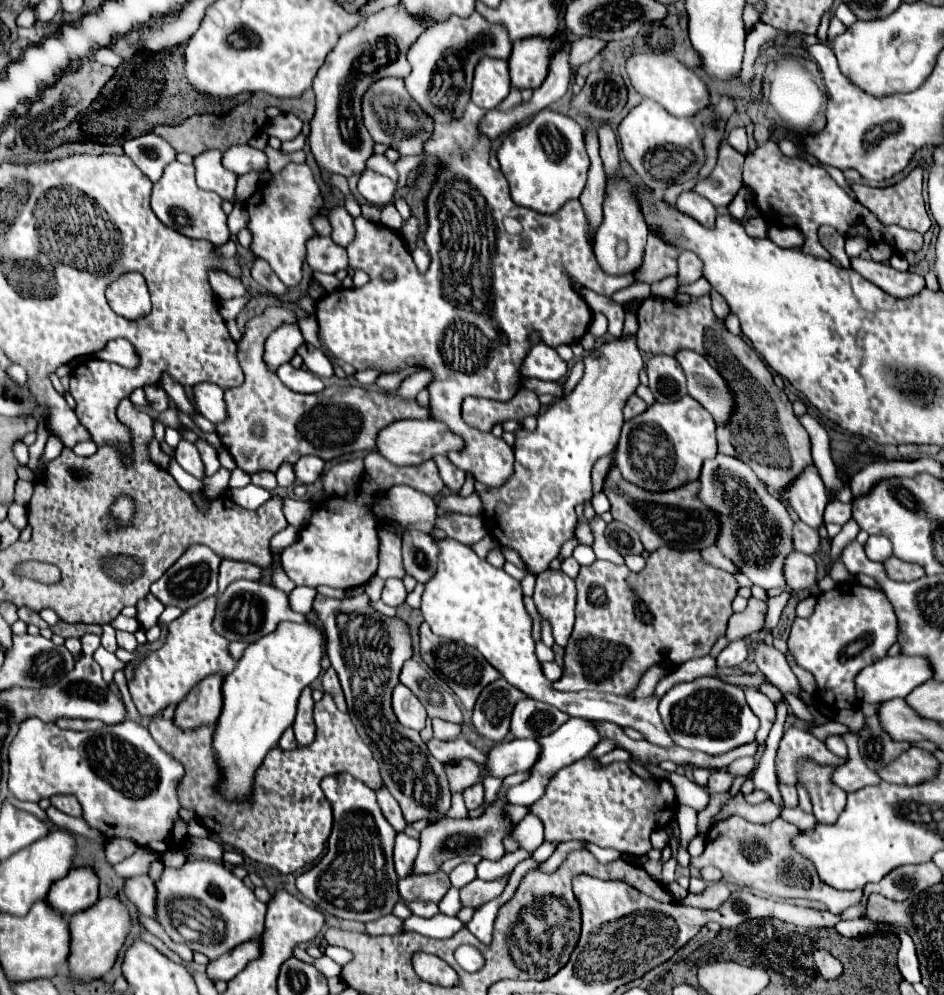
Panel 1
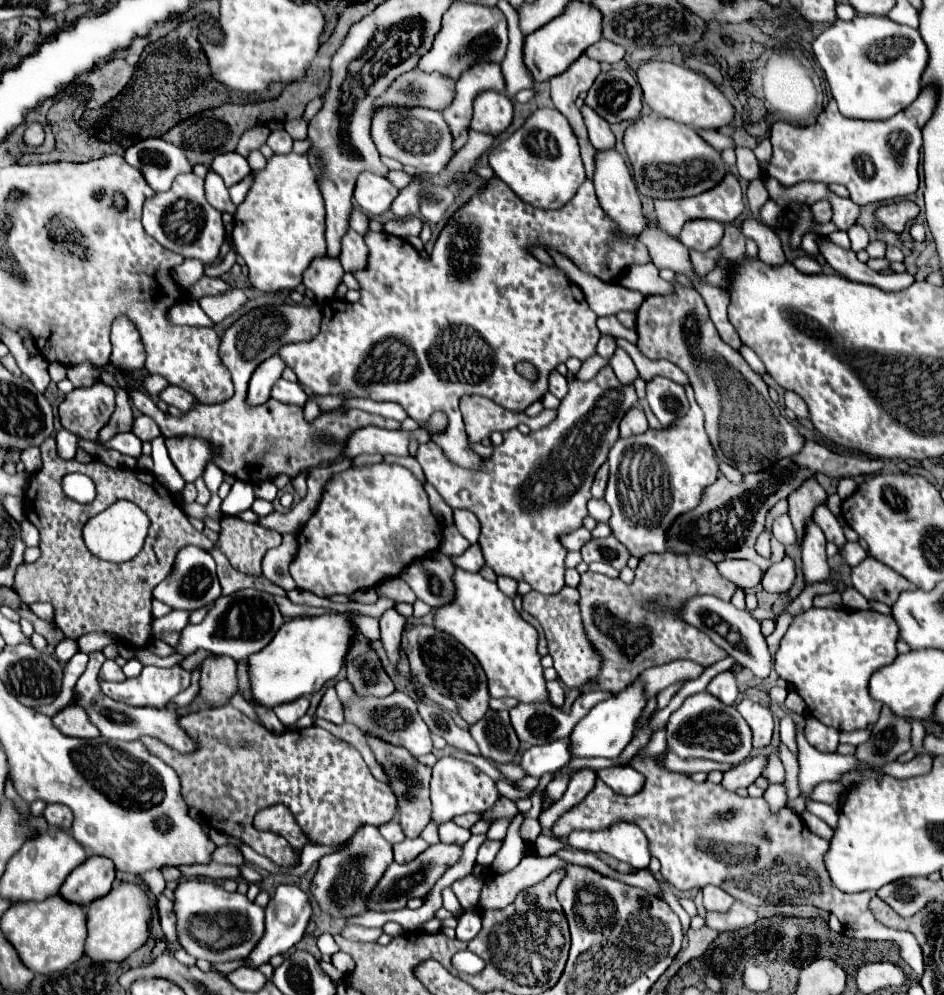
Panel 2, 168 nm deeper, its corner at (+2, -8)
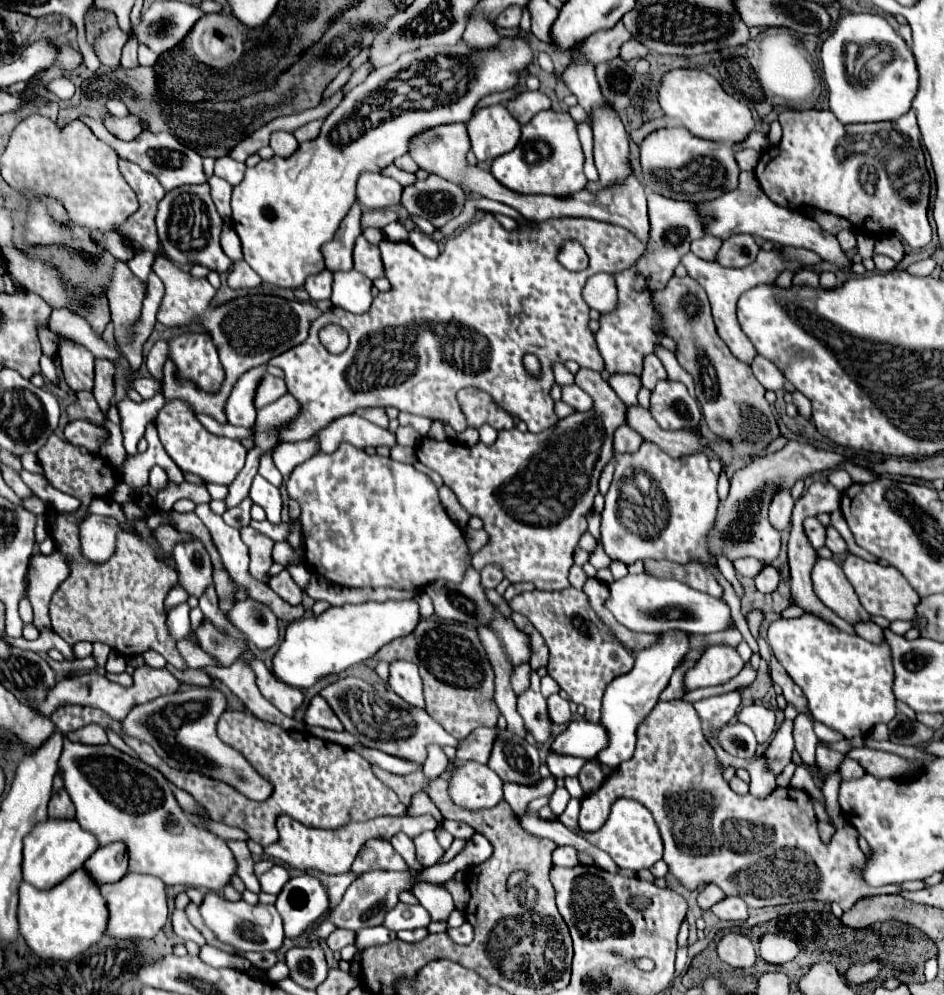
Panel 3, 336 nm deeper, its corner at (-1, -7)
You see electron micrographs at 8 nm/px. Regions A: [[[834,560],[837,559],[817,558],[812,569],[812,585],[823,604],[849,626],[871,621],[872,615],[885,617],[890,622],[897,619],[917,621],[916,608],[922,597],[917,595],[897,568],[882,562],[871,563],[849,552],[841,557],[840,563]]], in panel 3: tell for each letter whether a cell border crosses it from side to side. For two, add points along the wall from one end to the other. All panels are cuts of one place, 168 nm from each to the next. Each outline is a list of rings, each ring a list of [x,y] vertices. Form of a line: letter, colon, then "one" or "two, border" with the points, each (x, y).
A: two, border (840, 563), (839, 566), (852, 586), (858, 601), (871, 615)

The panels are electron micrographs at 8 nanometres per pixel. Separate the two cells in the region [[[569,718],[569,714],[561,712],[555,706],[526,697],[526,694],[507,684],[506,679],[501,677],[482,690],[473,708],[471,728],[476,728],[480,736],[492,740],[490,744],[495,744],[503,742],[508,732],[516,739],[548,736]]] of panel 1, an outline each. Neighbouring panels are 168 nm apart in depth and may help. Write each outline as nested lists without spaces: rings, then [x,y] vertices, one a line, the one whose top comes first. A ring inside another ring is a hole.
[[[498,678],[493,684],[482,690],[476,704],[473,708],[473,717],[471,720],[471,728],[476,728],[476,732],[488,740],[492,740],[490,744],[503,742],[506,734],[510,733],[511,716],[516,703],[526,697],[526,694],[514,688],[511,684],[507,684],[506,679]]]
[[[527,697],[515,705],[510,733],[516,739],[548,736],[569,718],[569,714],[561,712],[555,706]]]

